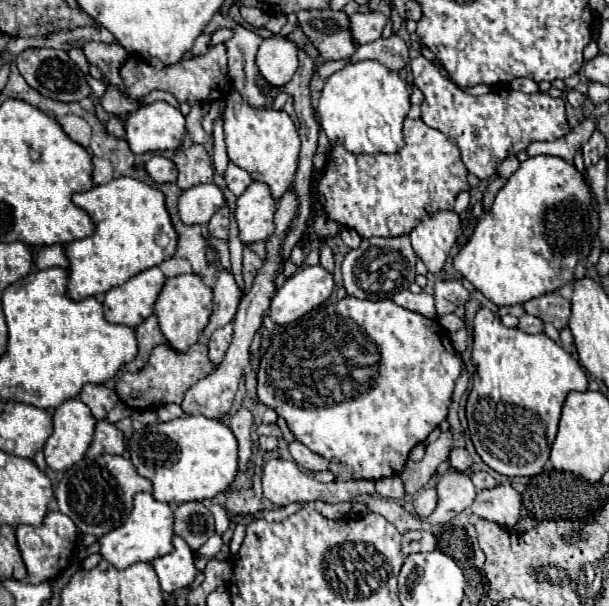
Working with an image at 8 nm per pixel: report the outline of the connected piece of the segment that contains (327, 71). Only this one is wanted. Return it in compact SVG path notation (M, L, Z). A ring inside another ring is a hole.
M347 57L347 59L339 59L339 61L323 61L323 63L317 67L317 71L321 73L321 77L323 77L323 79L327 79L327 77L331 77L335 71L343 69L349 61L351 61L349 57Z

